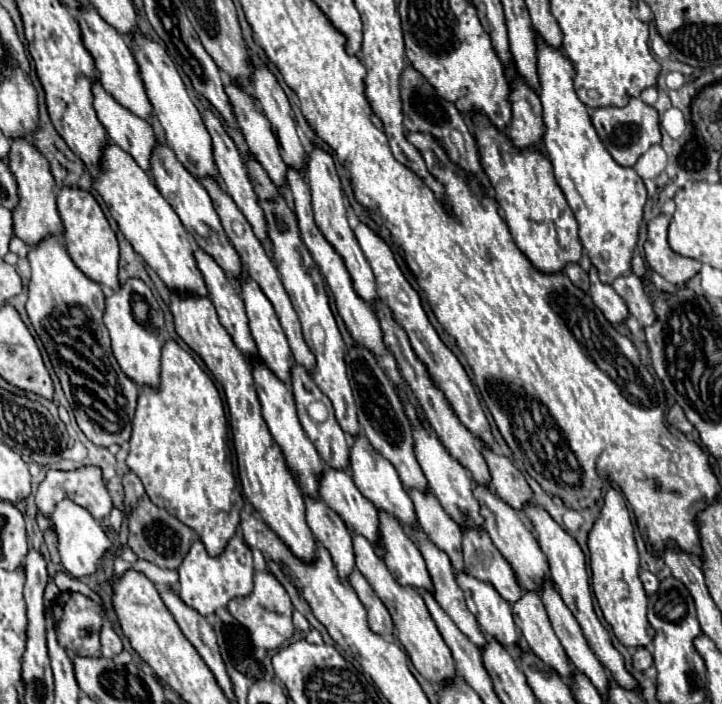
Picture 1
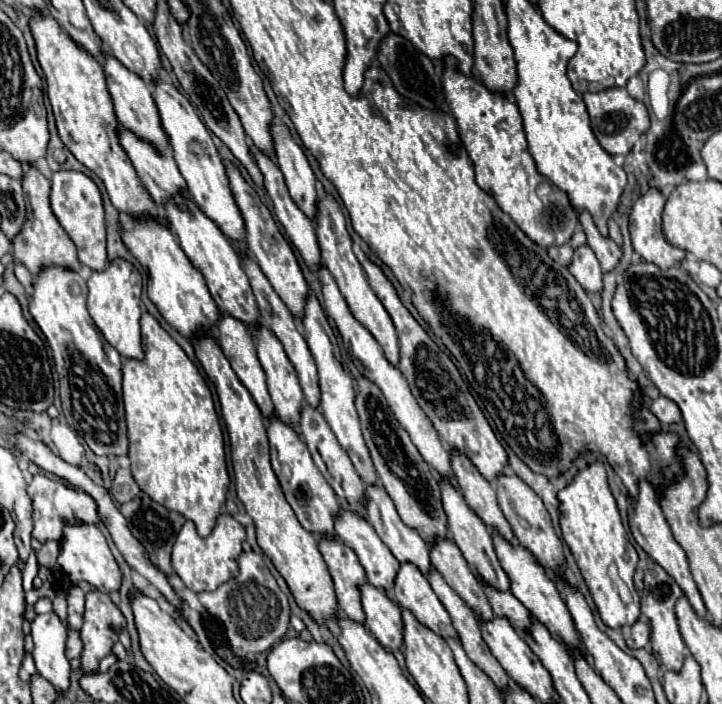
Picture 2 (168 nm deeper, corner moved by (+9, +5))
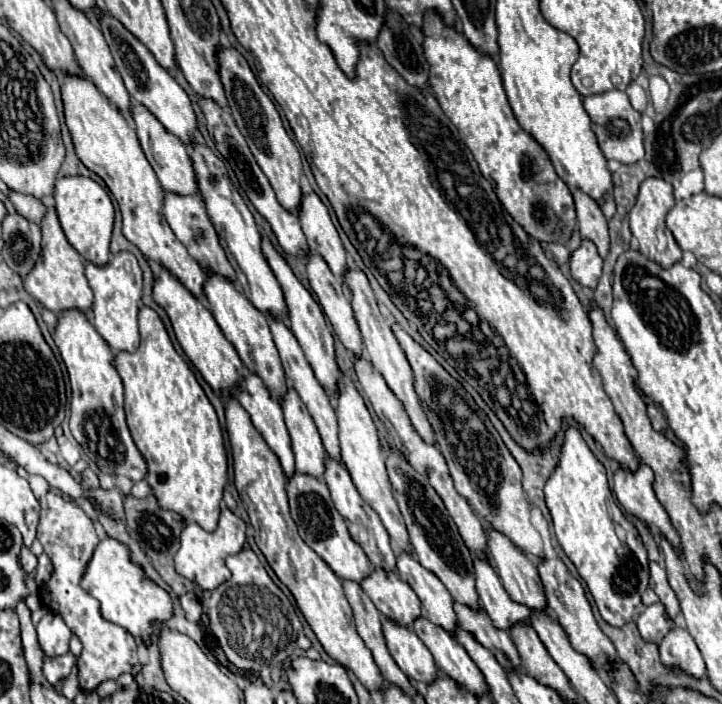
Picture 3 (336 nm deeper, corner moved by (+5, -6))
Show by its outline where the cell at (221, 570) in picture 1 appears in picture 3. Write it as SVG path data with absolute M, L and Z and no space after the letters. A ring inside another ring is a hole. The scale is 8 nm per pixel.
M222 503L222 511L220 511L220 521L218 521L218 527L216 531L204 531L198 523L188 523L186 529L182 531L182 537L180 537L180 549L174 557L174 565L176 565L176 571L186 577L186 579L194 579L202 589L206 591L212 591L214 587L218 587L222 581L230 579L230 571L224 563L226 555L234 555L238 553L242 547L244 547L244 541L246 541L246 525L240 517L236 517L228 507L226 503Z

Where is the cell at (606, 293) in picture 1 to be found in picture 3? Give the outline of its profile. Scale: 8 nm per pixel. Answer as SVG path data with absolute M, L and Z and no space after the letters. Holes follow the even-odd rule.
M582 239L580 247L572 251L570 271L576 281L594 289L598 285L598 275L602 275L602 257L590 239Z

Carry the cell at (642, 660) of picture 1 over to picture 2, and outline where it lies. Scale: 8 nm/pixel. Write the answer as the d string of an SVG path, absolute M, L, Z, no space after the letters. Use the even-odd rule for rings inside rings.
M638 620L634 626L632 626L632 634L630 638L626 640L628 648L646 648L648 646L648 640L650 640L650 628L646 624L646 620Z

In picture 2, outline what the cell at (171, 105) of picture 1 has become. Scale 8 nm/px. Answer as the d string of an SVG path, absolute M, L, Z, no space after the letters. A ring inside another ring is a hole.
M154 80L152 82L152 98L156 102L162 128L168 136L174 160L180 168L180 174L186 180L186 186L188 186L188 192L192 194L192 200L206 212L206 216L210 216L222 228L222 232L232 240L234 248L242 254L246 250L244 220L242 220L240 210L234 202L234 196L230 192L228 176L226 176L222 158L218 156L218 150L210 138L208 128L202 124L200 116L196 114L196 110L188 102L188 98L184 94L180 94L174 84L168 84L164 80Z

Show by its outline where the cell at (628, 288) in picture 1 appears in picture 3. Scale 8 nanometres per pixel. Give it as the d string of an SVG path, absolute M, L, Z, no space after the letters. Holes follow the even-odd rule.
M574 189L574 203L576 203L576 213L578 213L578 227L584 239L594 241L594 245L598 247L600 255L606 255L606 243L608 239L608 223L606 217L600 209L600 205L586 195L580 189Z

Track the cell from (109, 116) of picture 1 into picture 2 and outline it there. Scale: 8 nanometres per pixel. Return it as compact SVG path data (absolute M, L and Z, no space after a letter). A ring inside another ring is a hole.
M118 124L116 132L142 186L158 204L174 196L178 188L186 188L186 182L172 156L164 156L156 146L136 136L132 130L124 128L122 124Z

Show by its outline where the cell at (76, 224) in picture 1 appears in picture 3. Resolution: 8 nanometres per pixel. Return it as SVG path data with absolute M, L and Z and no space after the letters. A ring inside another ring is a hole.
M60 177L56 181L56 213L60 225L66 233L70 245L90 263L108 263L110 261L110 235L114 225L114 205L104 187L100 187L90 177Z

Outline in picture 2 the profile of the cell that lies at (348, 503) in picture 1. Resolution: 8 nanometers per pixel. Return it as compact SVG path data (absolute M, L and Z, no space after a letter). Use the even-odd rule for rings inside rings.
M342 506L340 516L336 516L334 520L334 530L358 554L358 560L366 570L368 582L376 588L390 590L400 562L374 532L372 524L360 514L350 512L346 506Z

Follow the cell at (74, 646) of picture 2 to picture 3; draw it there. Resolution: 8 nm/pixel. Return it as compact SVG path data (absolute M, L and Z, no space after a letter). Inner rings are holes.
M72 653L58 655L58 657L48 657L48 655L44 655L42 673L44 673L46 681L52 683L52 685L56 685L58 681L62 681L62 679L70 673L74 661L76 661L76 657L74 657Z

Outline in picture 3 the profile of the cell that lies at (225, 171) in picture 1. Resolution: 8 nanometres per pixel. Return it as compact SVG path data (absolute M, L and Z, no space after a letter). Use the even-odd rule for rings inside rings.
M264 237L262 241L262 253L266 255L278 283L282 285L282 291L284 291L284 297L286 297L286 307L288 307L288 327L292 329L294 337L298 339L310 367L314 369L314 375L318 379L318 383L324 387L324 391L328 393L328 397L332 401L336 401L340 397L340 387L338 387L338 381L340 381L340 371L338 371L338 363L336 363L336 355L334 355L334 337L330 333L330 329L326 327L326 317L320 309L320 305L314 301L314 297L310 295L310 291L296 279L296 275L292 273L292 269L288 267L288 263L282 259L280 253L274 251L270 239Z

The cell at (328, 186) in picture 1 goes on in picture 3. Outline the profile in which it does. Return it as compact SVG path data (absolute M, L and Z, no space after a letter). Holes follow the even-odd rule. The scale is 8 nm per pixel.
M348 269L346 275L344 275L344 285L350 289L352 293L352 309L354 309L354 317L360 325L360 331L362 331L362 341L364 341L364 353L366 353L366 359L372 363L372 367L384 377L386 385L390 387L390 391L400 399L400 403L404 405L404 411L408 413L410 421L412 421L412 427L416 429L416 433L430 445L436 445L434 441L434 431L428 423L428 417L420 405L420 399L414 391L414 377L412 377L412 369L410 369L410 363L398 343L398 339L394 337L390 325L386 323L386 319L382 317L380 309L378 309L378 303L374 299L374 293L368 285L368 279L366 275L360 271L360 269Z

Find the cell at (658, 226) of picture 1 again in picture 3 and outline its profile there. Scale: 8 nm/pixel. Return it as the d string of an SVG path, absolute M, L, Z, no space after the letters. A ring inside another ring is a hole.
M648 177L642 181L636 203L630 211L630 229L632 235L638 239L638 249L648 257L654 259L656 263L662 263L662 267L670 267L676 261L682 259L682 249L678 247L676 239L664 225L666 213L674 207L674 195L672 195L672 185L660 177Z

